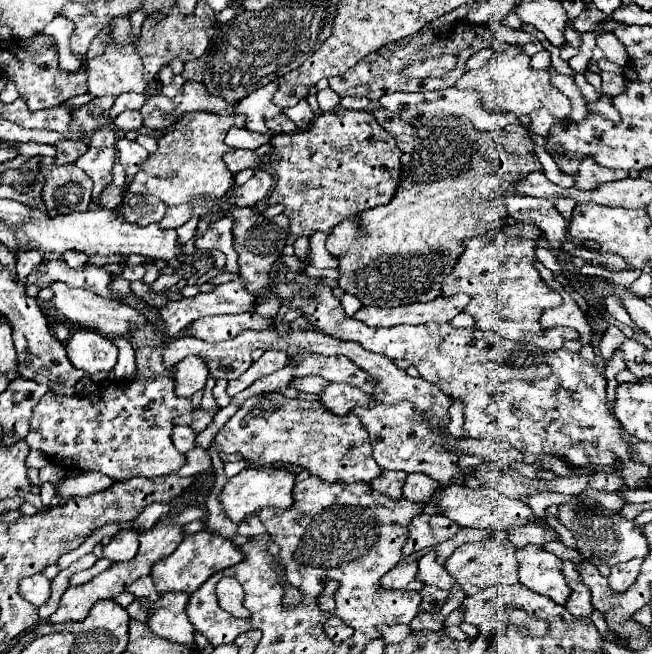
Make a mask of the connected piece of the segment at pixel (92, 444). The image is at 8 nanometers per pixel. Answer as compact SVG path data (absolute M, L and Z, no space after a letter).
M154 376L150 380L132 380L126 384L102 384L100 394L94 392L88 398L46 392L34 406L30 432L24 440L30 448L42 450L52 462L68 470L94 470L106 474L112 480L126 480L134 476L156 478L172 474L184 466L184 454L180 454L172 444L172 418L188 414L192 410L192 398L174 396L174 384L164 376Z

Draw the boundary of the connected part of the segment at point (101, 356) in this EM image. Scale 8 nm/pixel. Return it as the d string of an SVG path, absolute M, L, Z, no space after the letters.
M90 330L74 332L70 342L66 344L66 352L70 362L76 368L82 368L88 376L102 370L110 372L116 366L118 358L116 344L110 338Z

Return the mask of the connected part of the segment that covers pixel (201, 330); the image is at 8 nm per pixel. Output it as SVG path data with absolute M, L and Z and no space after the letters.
M256 312L208 316L208 318L196 320L192 326L188 326L182 336L194 336L208 344L216 344L216 342L238 336L238 332L242 332L246 328L248 330L268 330L270 324L272 324L270 318L262 318Z

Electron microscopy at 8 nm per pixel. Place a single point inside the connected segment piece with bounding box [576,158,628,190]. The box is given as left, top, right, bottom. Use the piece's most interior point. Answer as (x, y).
(594, 175)

